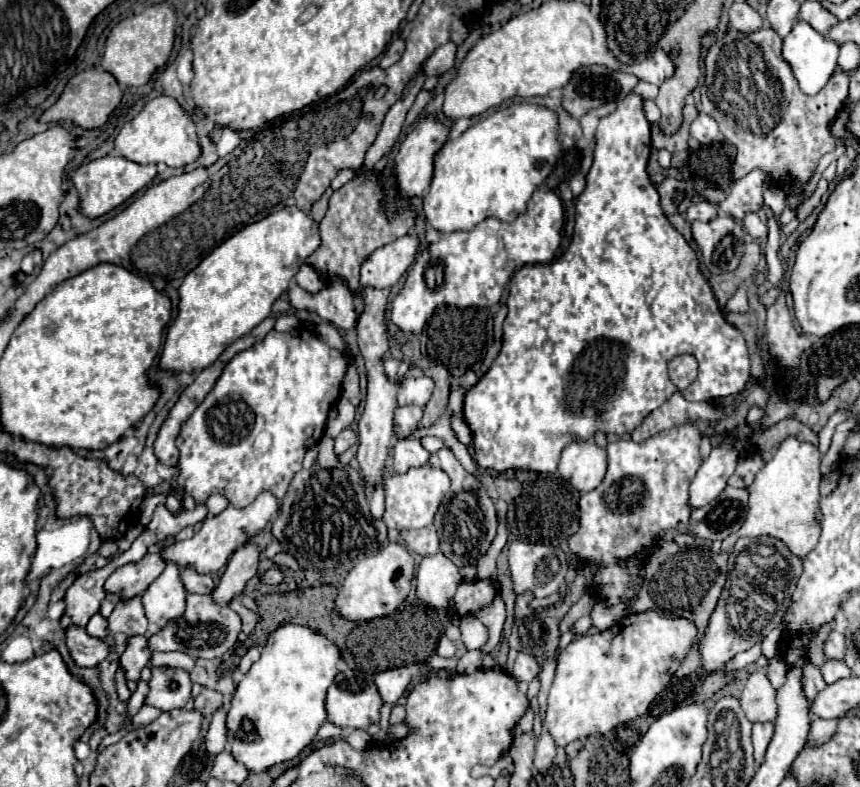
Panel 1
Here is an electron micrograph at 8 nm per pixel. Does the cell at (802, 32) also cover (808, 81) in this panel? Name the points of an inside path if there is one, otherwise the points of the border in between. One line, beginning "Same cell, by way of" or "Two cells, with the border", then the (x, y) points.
Same cell, by way of (807, 55)

